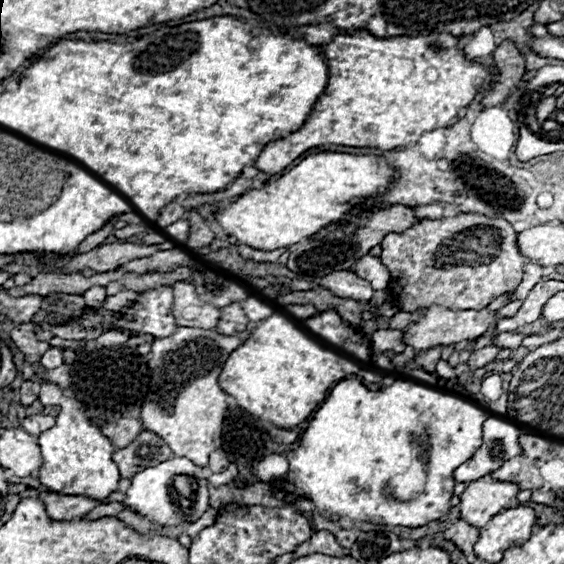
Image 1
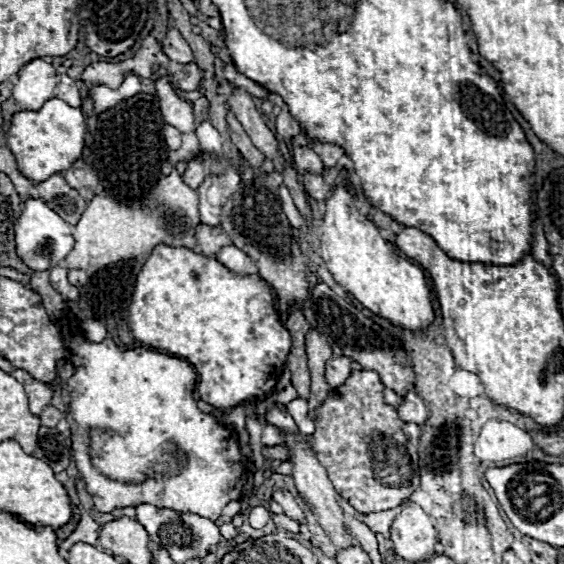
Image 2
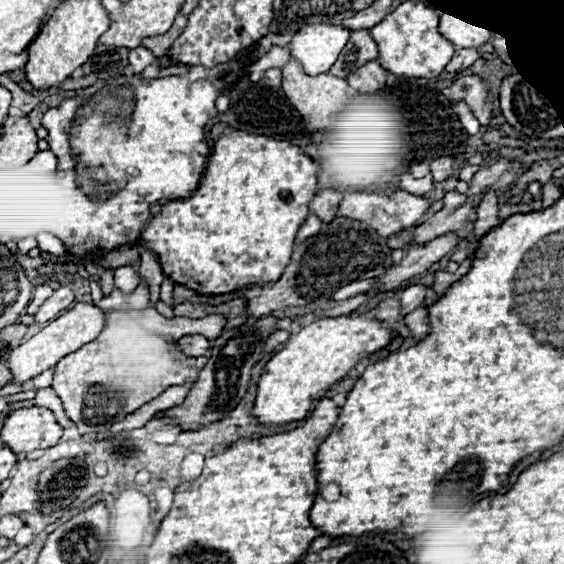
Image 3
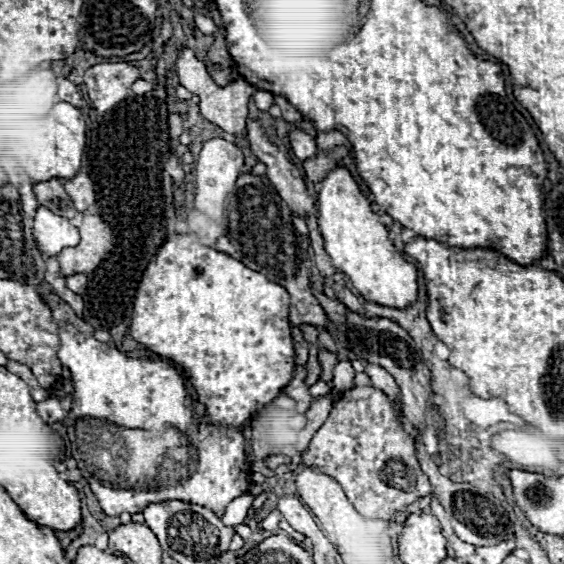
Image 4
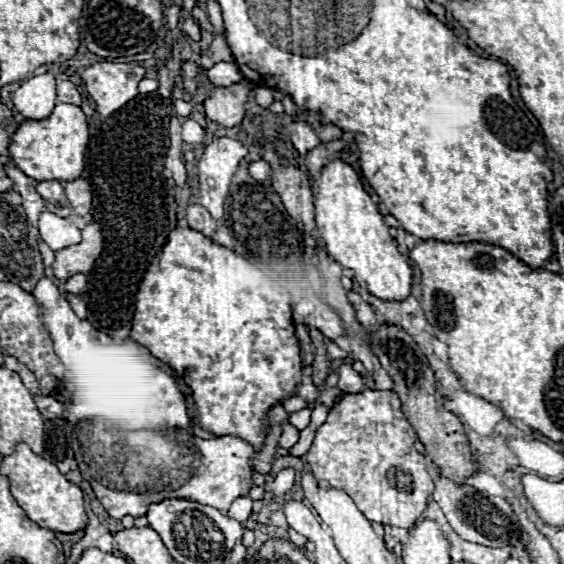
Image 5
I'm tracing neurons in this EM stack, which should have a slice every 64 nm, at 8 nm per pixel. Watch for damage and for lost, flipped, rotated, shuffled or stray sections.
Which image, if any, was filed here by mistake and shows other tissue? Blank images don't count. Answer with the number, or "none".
none

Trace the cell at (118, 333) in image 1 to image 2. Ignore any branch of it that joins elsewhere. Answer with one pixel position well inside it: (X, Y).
(174, 138)

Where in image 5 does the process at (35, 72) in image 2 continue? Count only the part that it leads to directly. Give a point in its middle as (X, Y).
(36, 98)

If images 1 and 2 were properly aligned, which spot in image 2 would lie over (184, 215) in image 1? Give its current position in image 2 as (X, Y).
(330, 171)

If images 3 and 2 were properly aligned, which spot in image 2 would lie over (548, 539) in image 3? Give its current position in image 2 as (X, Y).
(551, 29)

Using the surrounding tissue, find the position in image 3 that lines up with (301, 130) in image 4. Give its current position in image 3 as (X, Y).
(435, 294)

